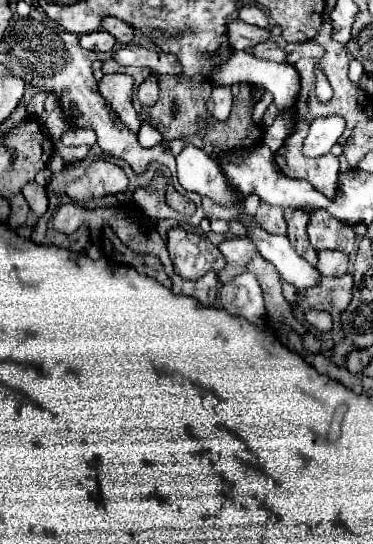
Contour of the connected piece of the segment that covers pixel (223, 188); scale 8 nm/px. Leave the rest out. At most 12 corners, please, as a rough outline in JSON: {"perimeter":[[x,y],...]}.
{"perimeter":[[195,146],[177,156],[185,190],[233,210],[243,204],[217,160]]}

